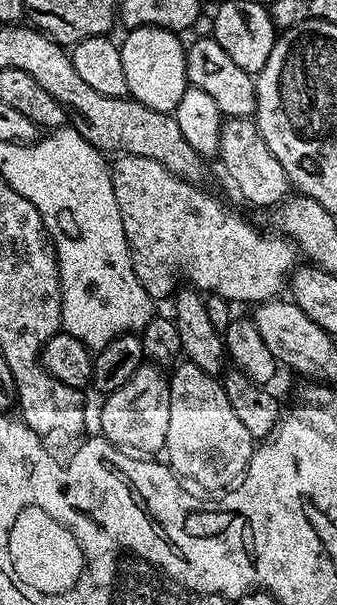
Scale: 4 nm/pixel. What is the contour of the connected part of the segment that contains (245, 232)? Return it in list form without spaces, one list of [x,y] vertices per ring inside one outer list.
[[[120,155],[116,160],[119,161],[110,165],[111,180],[113,194],[117,194],[117,210],[121,210],[121,222],[125,226],[127,245],[131,247],[131,268],[152,301],[159,302],[172,295],[175,267],[192,280],[188,281],[196,289],[223,296],[230,302],[240,300],[243,304],[258,306],[282,293],[279,291],[287,280],[287,272],[295,268],[297,248],[290,239],[258,232],[241,213],[223,208],[222,202],[202,192],[198,183],[183,179],[161,166],[161,162],[153,162],[153,158]]]

